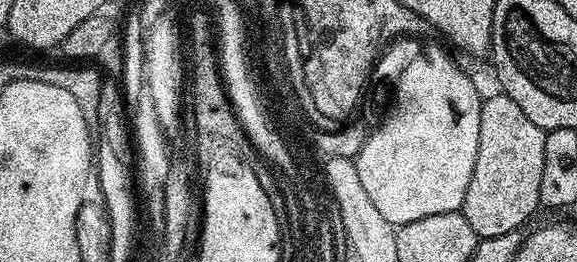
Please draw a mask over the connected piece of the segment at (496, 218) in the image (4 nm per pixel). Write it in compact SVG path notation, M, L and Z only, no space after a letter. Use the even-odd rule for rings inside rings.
M501 91L495 93L495 97L487 96L482 102L482 110L480 111L480 147L476 151L476 167L472 167L472 179L468 183L468 191L464 195L464 203L462 204L460 210L464 215L464 219L468 219L468 224L472 227L472 231L476 231L476 235L480 239L492 236L508 235L510 232L516 232L518 230L521 230L524 226L522 224L524 224L525 221L528 220L534 212L539 212L540 206L538 200L540 199L540 178L544 176L544 139L546 138L547 130L536 127L536 123L532 123L532 119L528 119L528 115L524 115L524 111L520 111L520 107L516 107L516 103L512 103L512 99L510 97L507 97L505 93Z

